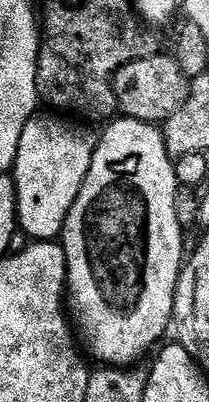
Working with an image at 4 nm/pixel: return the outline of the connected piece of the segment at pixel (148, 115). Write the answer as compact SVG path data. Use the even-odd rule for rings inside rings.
M158 53L143 60L135 60L122 68L117 81L121 88L118 94L120 112L152 125L163 125L172 115L181 113L192 93L192 78L183 71L172 54Z

